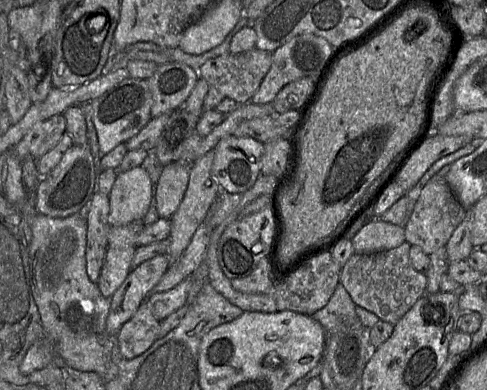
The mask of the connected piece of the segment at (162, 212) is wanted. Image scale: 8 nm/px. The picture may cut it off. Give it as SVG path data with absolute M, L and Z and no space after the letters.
M174 161L163 167L156 191L159 218L171 219L188 186L191 165Z

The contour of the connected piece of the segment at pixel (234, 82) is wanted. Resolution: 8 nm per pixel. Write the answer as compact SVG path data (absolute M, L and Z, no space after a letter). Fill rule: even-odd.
M254 47L248 51L218 56L208 59L198 70L200 77L208 83L208 93L204 99L203 112L215 109L225 98L231 98L238 104L251 101L272 63L272 53Z

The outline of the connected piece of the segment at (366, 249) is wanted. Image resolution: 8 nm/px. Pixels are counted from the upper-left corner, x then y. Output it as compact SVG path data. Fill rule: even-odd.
M380 219L362 227L352 239L356 254L370 254L390 250L405 242L405 226Z

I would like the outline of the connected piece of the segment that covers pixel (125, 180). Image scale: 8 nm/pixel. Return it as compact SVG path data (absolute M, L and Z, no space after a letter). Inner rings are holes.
M142 166L118 172L109 195L110 225L125 226L143 220L150 208L151 197L151 179Z

